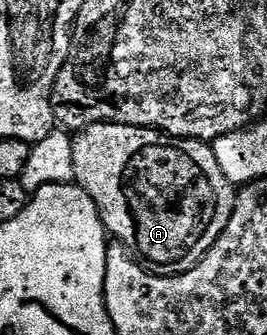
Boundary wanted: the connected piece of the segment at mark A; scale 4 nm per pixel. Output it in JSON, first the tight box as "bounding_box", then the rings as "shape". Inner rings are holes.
{"bounding_box":[72,124,236,276],"shape":[[[90,124],[74,133],[72,154],[74,183],[93,198],[108,237],[134,253],[157,276],[188,272],[217,242],[235,208],[236,191],[225,174],[221,174],[221,166],[217,166],[214,147],[202,140],[168,136],[156,128]]]}

